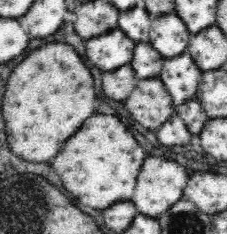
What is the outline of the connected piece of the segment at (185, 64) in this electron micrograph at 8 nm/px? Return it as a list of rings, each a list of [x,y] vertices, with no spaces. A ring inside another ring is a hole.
[[[182,53],[174,59],[166,59],[160,79],[168,93],[174,99],[174,105],[182,105],[193,99],[201,82],[202,71],[188,53]]]

